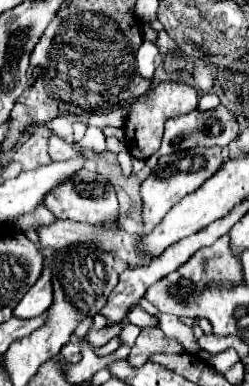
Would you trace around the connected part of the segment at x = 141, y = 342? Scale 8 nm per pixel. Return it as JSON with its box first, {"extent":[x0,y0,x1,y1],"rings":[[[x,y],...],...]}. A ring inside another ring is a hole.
{"extent":[128,327,184,367],"rings":[[[144,327],[132,347],[132,353],[128,357],[130,365],[140,367],[148,361],[148,355],[152,353],[182,353],[184,347],[176,341],[166,337],[158,327]]]}

